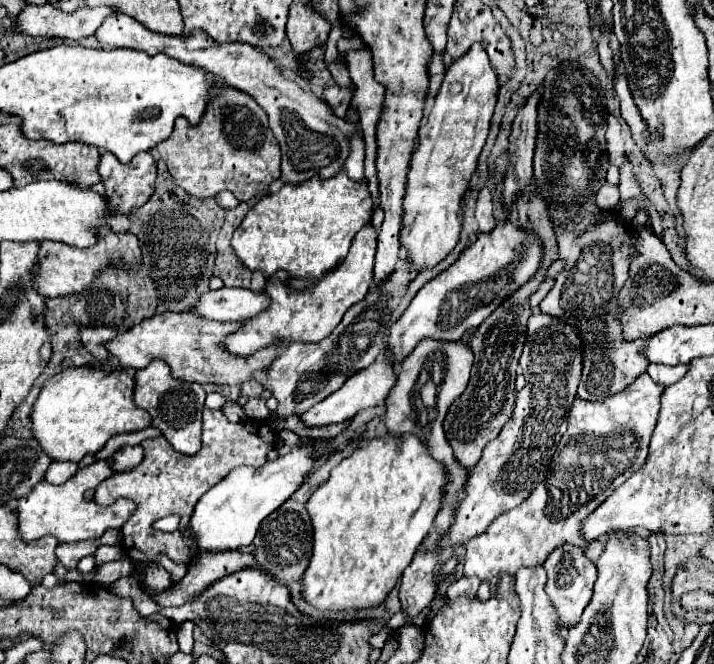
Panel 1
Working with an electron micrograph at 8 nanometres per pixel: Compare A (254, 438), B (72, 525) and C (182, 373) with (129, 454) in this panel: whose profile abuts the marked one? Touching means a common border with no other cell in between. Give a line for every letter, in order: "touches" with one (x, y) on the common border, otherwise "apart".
A: touches (135, 465)
B: touches (111, 466)
C: apart

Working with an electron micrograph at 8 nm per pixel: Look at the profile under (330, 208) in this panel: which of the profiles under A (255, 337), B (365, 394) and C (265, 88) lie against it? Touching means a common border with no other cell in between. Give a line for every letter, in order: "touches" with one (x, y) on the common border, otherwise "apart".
A: touches (333, 267)
B: apart
C: touches (313, 177)

